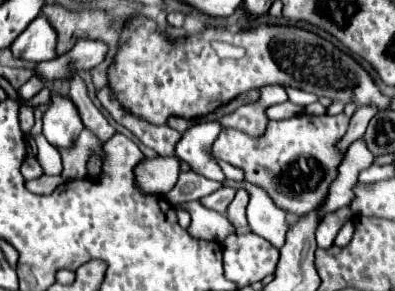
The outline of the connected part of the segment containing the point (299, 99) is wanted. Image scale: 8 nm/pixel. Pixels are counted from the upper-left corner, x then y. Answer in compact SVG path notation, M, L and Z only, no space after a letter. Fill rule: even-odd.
M284 87L286 89L286 93L288 93L288 99L292 101L292 103L296 103L296 105L308 105L308 103L314 103L314 101L318 101L318 97L316 95L312 95L312 93L306 93L306 91L300 91L300 89L294 89L294 87Z

